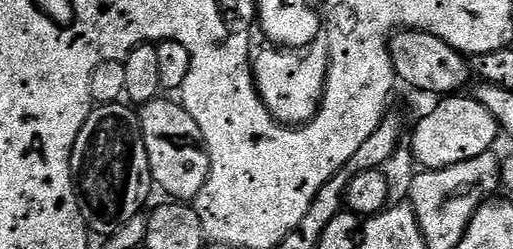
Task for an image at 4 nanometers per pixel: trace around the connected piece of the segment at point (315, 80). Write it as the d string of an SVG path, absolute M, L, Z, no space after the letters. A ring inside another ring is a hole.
M321 30L311 43L301 49L263 44L259 45L254 39L245 40L245 50L252 63L258 99L262 99L262 107L266 107L268 118L274 119L279 126L290 131L298 131L314 123L314 119L321 116L320 108L330 67L330 51L333 50L328 31Z

